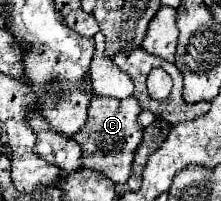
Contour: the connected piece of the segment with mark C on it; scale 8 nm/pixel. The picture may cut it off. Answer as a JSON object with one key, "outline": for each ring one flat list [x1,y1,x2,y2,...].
{"outline":[[93,95,85,127,73,135,73,139,83,149,83,157,81,157,83,167,103,173,113,183,125,183,131,175,135,149,143,141,143,127,137,123,139,113,141,113,141,105,139,105,139,99,135,99,133,95,127,99]]}

